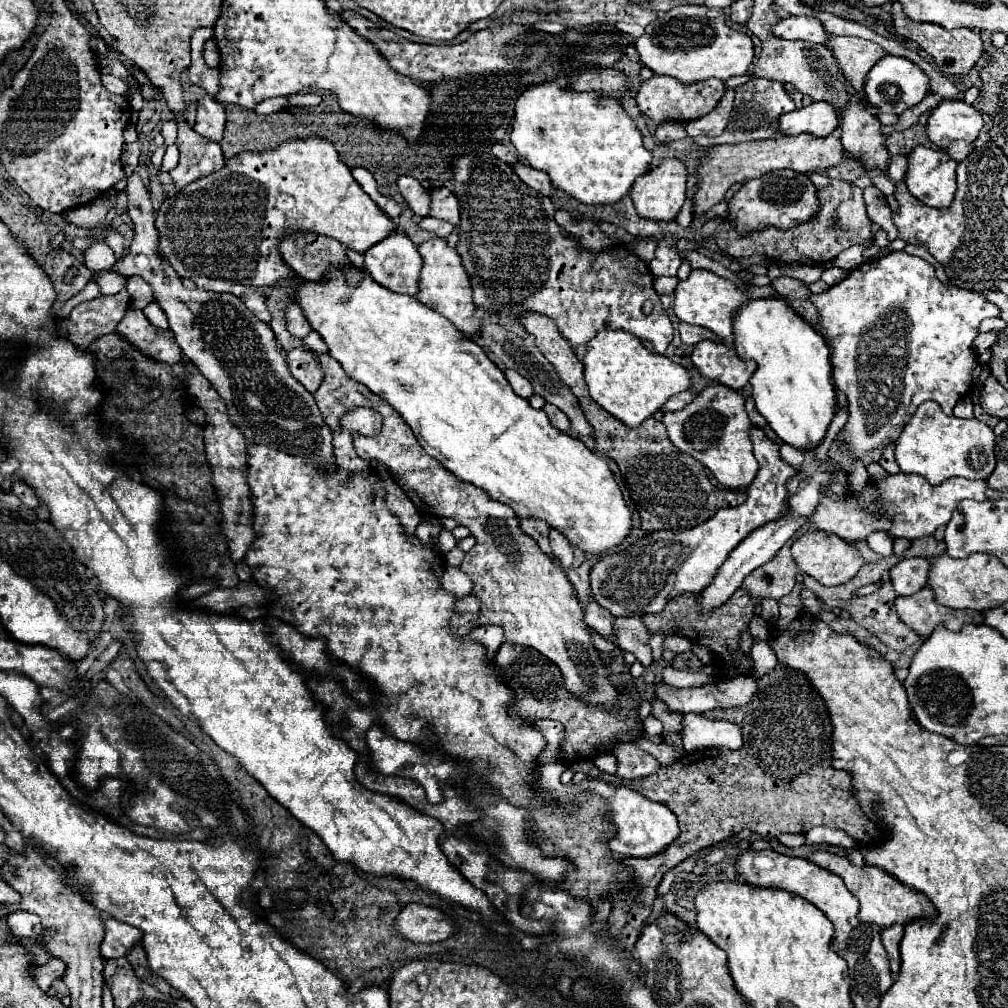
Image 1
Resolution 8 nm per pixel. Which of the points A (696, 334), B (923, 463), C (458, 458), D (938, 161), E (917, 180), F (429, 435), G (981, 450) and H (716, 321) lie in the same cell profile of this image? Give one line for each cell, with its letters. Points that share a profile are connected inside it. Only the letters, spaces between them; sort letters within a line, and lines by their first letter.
A
B G
C F
D E
H

